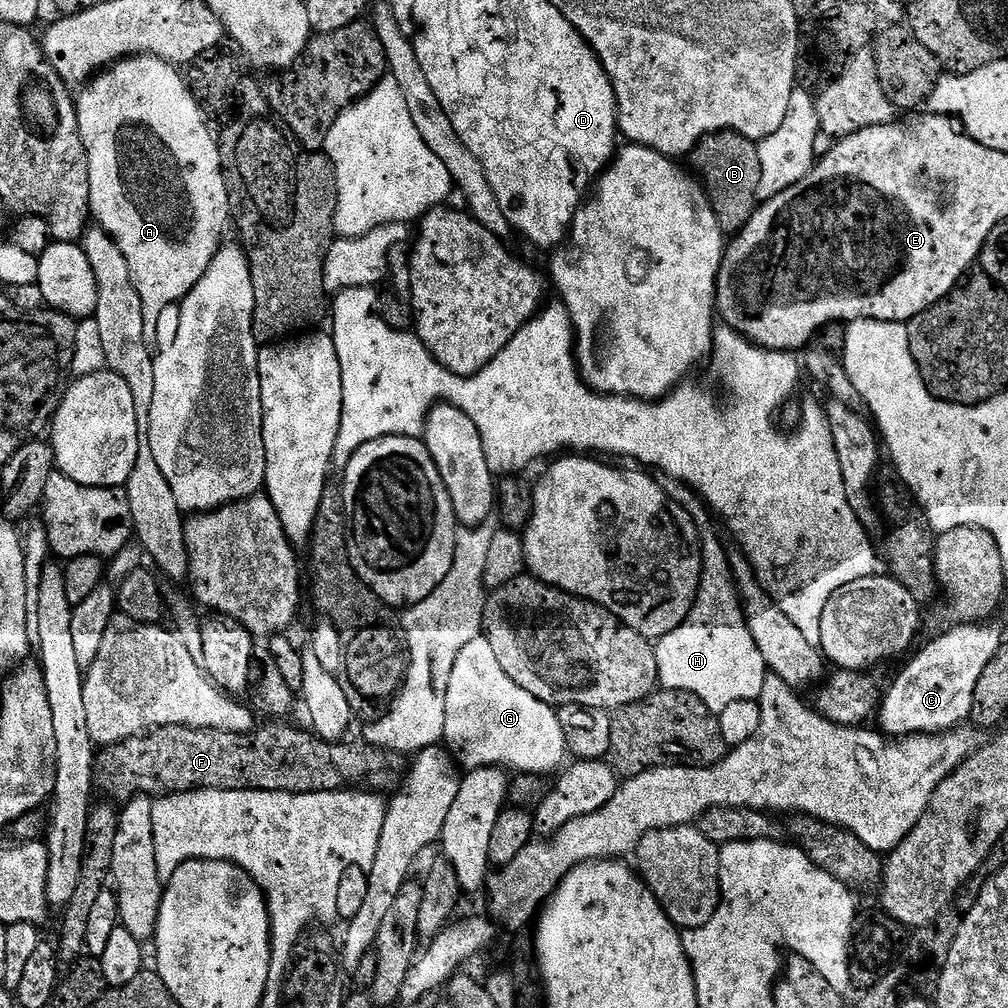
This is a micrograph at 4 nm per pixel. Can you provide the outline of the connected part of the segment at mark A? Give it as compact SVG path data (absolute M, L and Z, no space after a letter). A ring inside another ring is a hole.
M141 54L120 58L111 66L105 67L83 89L84 93L78 96L78 111L80 113L80 137L84 139L84 145L88 148L88 169L91 176L92 203L96 216L102 220L101 227L119 245L136 280L138 290L143 302L144 317L146 318L146 334L152 338L156 336L156 327L164 316L164 311L173 304L179 305L184 297L194 290L194 286L206 274L210 262L218 254L218 250L225 243L224 231L228 228L228 184L224 181L226 168L220 165L220 148L216 145L216 136L208 125L209 117L202 107L201 101L192 91L189 81L180 77L181 69L175 64L169 64L167 60L159 56Z

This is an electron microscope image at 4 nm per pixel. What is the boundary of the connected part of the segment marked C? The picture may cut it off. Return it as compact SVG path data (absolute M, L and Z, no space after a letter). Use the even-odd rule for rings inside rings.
M992 622L957 624L947 630L949 632L944 632L937 640L930 641L920 653L917 651L911 657L913 660L897 674L896 681L889 688L887 685L878 709L878 720L880 716L879 727L891 737L899 738L922 732L946 732L949 728L963 725L967 721L964 719L970 714L973 715L978 678L982 678L982 670L986 670L990 658L998 654L1006 636L1003 636Z

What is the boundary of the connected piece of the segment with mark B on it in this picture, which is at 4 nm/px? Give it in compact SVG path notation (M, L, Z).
M740 130L710 132L697 142L690 153L690 159L696 163L695 171L706 181L721 221L728 226L743 226L756 213L760 200L759 183L763 166L757 141Z

